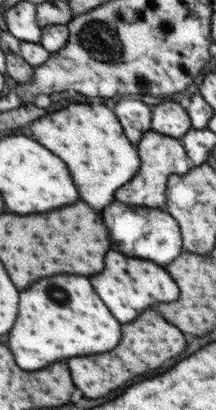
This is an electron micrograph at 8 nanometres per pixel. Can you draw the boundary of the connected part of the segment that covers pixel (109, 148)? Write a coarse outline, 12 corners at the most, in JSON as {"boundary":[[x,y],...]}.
{"boundary":[[72,104],[32,138],[102,210],[140,170],[116,114]]}

